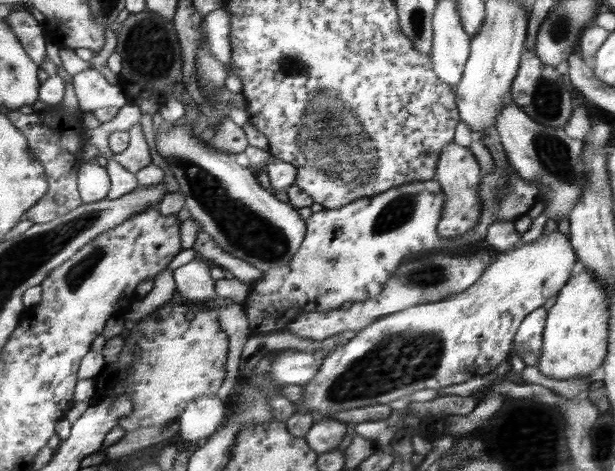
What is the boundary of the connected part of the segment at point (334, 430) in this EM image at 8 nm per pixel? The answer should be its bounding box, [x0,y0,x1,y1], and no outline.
[305,418,348,455]

